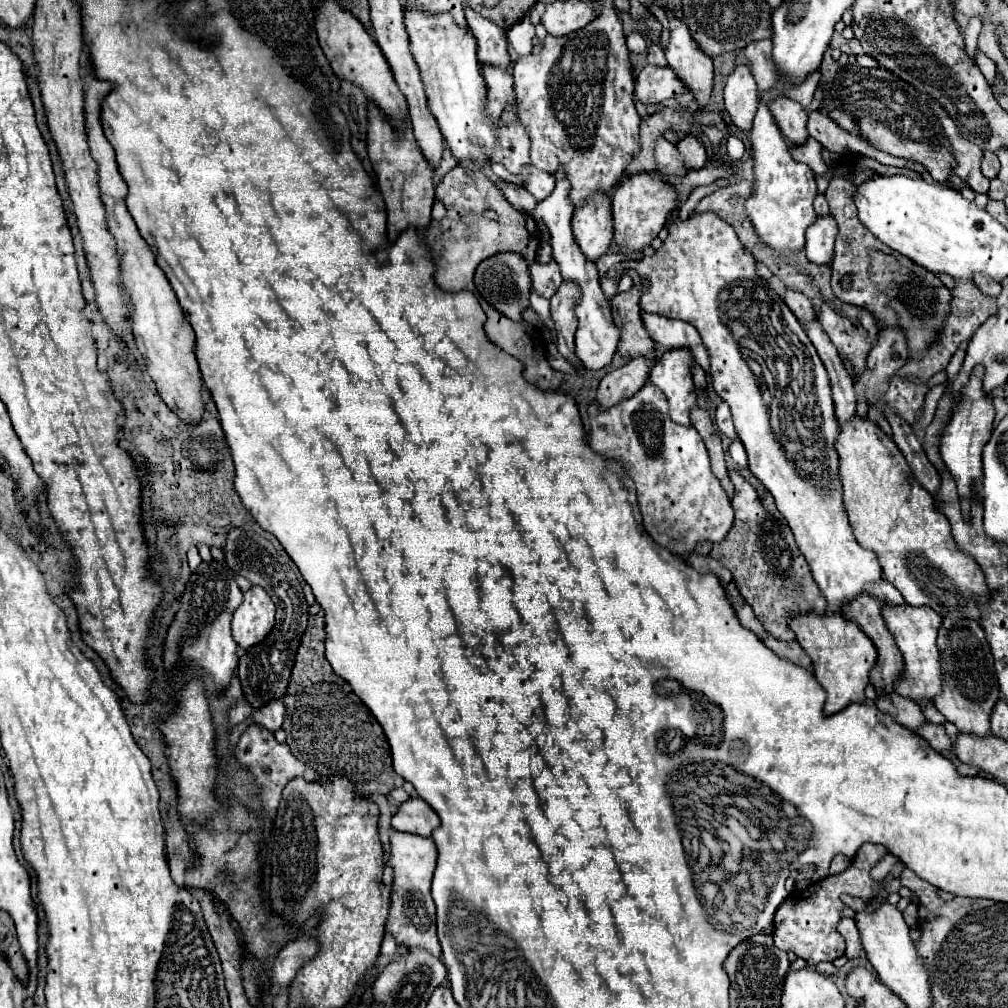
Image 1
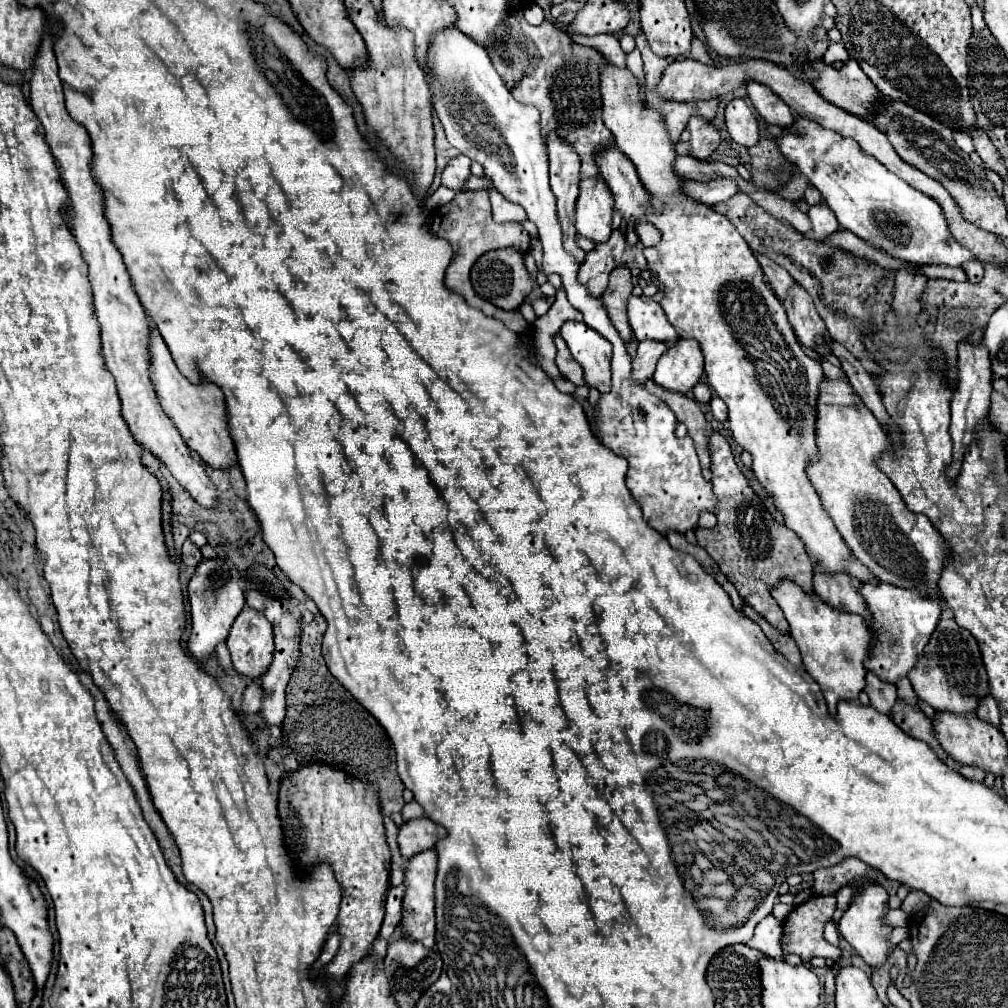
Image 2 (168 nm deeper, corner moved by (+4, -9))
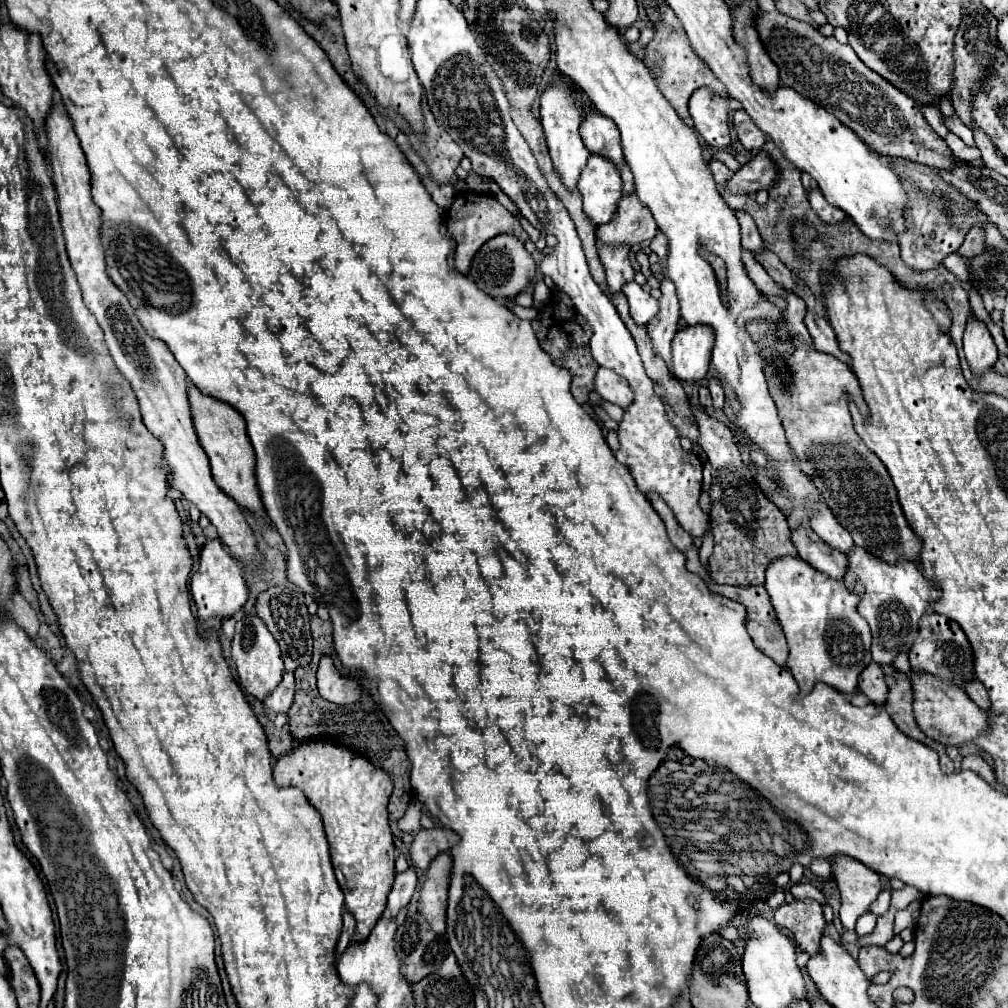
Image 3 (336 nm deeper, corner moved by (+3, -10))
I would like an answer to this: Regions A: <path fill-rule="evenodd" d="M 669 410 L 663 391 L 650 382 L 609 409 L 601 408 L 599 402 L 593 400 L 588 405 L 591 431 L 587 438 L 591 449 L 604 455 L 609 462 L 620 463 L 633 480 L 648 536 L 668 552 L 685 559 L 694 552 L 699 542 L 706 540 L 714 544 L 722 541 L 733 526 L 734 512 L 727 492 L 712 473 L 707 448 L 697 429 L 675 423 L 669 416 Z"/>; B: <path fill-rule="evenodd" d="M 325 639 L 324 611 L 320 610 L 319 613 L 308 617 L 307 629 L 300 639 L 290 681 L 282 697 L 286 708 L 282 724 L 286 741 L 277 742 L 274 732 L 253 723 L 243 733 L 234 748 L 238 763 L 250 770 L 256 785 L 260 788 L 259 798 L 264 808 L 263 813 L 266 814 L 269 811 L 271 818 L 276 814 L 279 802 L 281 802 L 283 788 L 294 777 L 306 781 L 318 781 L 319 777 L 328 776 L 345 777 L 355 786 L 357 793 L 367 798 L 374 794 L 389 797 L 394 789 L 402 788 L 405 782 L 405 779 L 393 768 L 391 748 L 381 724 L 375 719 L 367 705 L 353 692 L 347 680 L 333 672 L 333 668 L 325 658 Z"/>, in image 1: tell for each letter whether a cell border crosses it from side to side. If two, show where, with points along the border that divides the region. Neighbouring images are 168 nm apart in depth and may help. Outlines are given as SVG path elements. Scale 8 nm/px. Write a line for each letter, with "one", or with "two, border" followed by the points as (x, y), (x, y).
A: one
B: two, border (285, 742), (287, 747), (319, 776)

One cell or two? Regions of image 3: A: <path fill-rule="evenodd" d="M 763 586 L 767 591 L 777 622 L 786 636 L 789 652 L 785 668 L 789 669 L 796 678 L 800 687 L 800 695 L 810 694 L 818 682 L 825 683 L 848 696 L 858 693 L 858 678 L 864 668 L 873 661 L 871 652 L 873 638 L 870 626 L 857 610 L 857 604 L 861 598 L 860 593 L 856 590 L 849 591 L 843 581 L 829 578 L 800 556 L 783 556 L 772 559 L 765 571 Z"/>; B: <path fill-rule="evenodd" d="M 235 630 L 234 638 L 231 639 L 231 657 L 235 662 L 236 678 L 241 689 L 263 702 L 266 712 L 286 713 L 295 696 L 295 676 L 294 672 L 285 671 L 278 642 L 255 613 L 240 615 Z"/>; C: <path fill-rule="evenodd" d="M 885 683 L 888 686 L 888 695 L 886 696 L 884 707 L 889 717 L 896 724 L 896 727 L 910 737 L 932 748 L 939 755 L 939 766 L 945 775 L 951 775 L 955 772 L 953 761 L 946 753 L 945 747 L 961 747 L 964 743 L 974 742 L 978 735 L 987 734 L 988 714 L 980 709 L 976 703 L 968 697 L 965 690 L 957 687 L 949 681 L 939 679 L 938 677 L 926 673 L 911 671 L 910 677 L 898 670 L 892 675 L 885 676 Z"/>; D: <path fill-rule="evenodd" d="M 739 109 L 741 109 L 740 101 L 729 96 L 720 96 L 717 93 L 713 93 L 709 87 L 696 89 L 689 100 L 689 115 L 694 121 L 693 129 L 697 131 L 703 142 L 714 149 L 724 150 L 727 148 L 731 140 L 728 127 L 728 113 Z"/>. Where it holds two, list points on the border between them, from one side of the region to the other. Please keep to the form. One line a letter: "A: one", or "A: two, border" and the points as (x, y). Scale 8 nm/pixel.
A: one
B: two, border (285, 671), (280, 681), (263, 702)
C: two, border (909, 677), (908, 680), (912, 694), (912, 713), (915, 723), (927, 736), (945, 746)
D: one

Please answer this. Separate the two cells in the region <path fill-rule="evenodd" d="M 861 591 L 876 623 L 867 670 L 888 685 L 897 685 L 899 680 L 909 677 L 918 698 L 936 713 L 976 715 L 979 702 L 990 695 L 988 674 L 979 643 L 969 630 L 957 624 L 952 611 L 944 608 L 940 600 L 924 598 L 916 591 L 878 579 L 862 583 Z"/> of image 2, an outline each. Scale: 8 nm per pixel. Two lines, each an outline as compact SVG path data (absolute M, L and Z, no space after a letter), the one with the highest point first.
M878 579L862 583L861 591L876 623L872 628L872 649L866 660L867 670L888 685L897 685L899 680L910 677L911 670L922 659L931 635L941 620L944 606L940 600L924 598L916 591L889 585Z
M946 608L922 659L911 670L909 681L918 698L932 706L936 713L956 714L958 717L976 715L979 702L990 695L988 674L979 643L969 630L957 624L952 611Z

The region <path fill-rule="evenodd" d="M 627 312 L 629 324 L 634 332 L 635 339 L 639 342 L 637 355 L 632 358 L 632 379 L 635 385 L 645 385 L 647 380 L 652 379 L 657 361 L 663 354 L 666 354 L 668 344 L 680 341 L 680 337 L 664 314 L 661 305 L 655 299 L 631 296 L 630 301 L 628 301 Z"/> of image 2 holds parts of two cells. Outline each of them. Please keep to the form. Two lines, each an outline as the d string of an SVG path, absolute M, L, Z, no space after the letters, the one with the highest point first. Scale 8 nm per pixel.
M631 296L627 312L637 341L654 341L664 345L680 341L679 333L655 299Z
M638 341L637 355L632 358L632 379L635 385L645 385L655 373L657 361L666 354L668 345L654 341Z

